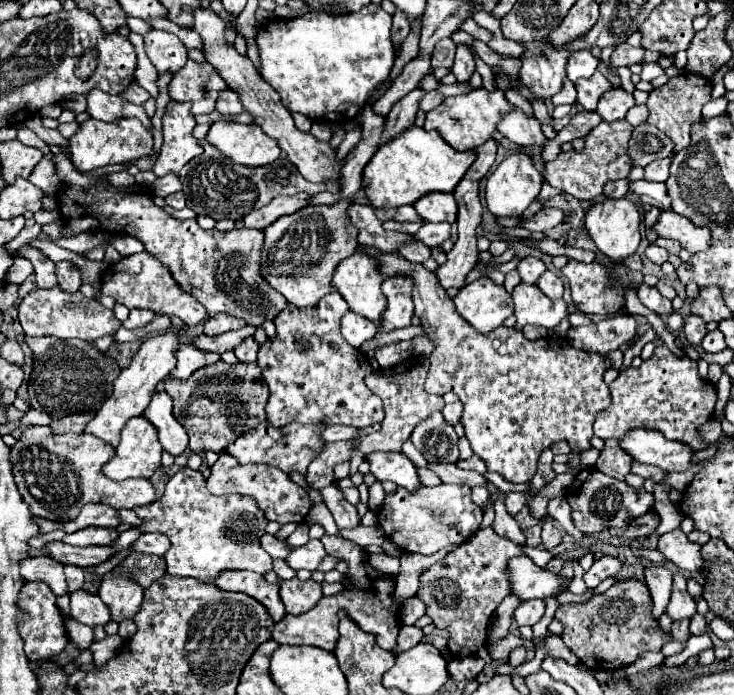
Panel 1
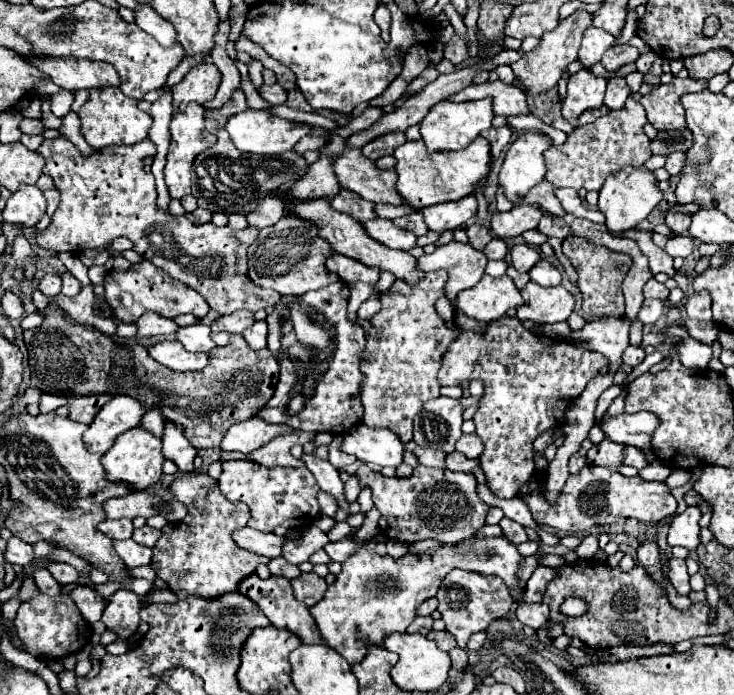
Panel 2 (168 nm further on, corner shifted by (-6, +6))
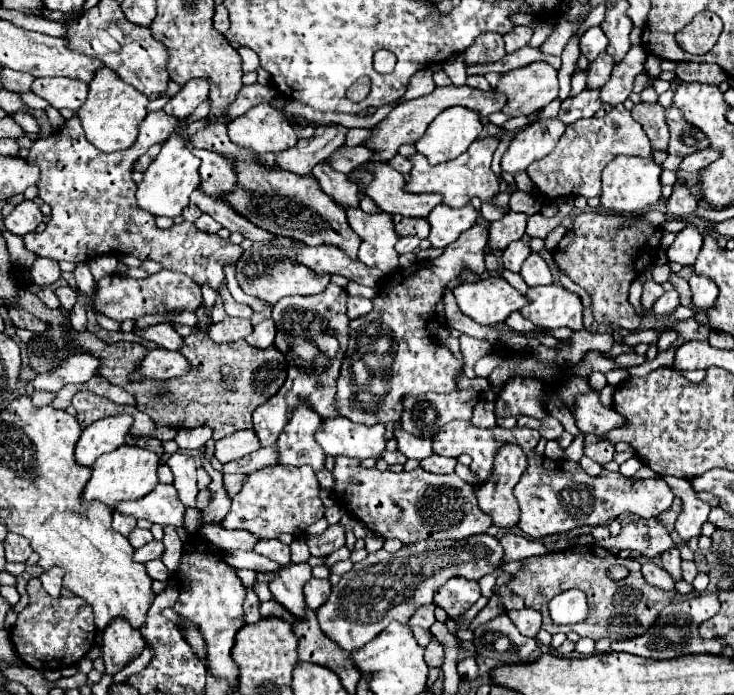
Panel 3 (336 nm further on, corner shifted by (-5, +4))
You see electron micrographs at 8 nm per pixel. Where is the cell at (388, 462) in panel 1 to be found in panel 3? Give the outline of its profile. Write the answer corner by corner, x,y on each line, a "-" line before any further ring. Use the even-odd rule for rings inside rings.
346,417
328,419
316,433
316,441
326,455
354,457
354,459
380,459
386,451
384,425
360,425

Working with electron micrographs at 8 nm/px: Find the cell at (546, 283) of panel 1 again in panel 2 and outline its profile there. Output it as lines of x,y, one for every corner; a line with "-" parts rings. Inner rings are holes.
539,259
533,265
533,271
529,271
529,277
533,279
533,283
543,285
543,287
551,287
551,285
559,285
561,283
559,269
553,267
547,259

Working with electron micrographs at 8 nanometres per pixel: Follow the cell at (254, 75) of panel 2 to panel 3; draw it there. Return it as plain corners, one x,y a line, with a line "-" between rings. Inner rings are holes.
268,103
254,105
250,111
230,121
228,135
236,145
256,155
280,153
294,147
298,141
288,117

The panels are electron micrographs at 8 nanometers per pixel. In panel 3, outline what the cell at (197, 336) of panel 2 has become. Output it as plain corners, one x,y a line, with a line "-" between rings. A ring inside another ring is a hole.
158,323
158,325
146,327
142,331
134,331
134,333
138,333
140,337
144,337
148,341
154,341
160,347
166,347
170,351
182,349
182,343
184,343
184,337
170,323

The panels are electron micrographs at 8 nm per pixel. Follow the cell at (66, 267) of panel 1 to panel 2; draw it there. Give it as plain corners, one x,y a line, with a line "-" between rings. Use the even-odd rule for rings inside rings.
65,273
61,279
63,279
63,289
61,289
61,293
63,293
63,295
73,297
73,295
77,295
77,293
81,291
79,281
77,281
77,279
75,279
71,273

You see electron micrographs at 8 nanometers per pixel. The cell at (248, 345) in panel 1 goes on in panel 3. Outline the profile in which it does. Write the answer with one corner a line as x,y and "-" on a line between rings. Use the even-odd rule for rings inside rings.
266,319
258,325
254,325
254,331
246,337
246,341
252,345
252,347
258,347
258,349
266,349
274,343
274,335
276,335
276,327
274,327
274,321
272,319

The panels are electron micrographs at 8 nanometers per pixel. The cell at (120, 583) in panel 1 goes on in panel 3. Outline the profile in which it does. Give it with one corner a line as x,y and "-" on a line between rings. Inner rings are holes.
116,619
102,631
102,657
106,663
106,673
118,673
130,659
140,655
146,647
140,631
134,631
124,619

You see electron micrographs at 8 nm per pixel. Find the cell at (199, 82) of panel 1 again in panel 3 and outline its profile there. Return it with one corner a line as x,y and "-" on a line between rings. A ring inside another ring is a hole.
192,79
190,83
182,85
182,89
174,97
170,97
164,111
168,115
174,115
176,119
184,119
184,117
192,115
192,111
204,99
208,99
208,89
210,89
208,79

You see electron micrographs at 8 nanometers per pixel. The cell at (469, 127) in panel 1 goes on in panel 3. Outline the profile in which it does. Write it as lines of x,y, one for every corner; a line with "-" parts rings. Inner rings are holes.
450,107
442,111
416,141
416,151
432,165
462,155
482,131
482,121
468,107

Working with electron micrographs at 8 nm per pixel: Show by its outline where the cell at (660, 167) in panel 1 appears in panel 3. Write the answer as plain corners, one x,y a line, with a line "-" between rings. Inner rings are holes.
702,149
702,151
696,151
694,155
686,155
682,159
678,169
680,171
692,171
692,173
696,173
696,171
708,167
714,159
718,159
718,151
714,151
714,149

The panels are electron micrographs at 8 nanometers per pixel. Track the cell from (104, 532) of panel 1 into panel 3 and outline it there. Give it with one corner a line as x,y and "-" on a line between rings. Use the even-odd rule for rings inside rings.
114,513
114,521
112,521
112,529
114,531
122,533
124,537
128,537
134,527
136,527
136,519
126,517
126,515
120,515
120,513

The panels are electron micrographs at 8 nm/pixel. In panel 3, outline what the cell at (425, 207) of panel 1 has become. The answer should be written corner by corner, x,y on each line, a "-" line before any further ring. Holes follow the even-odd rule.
468,203
462,209
452,209
448,205
438,205
430,211
430,237
432,247
446,247
460,237
462,231
470,229
478,219
478,211

